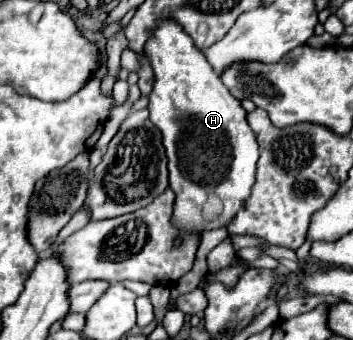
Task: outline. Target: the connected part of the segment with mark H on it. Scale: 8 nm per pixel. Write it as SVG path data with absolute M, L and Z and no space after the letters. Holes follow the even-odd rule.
M162 20L152 40L146 42L146 58L154 70L154 86L150 94L150 120L160 128L164 138L164 148L168 156L170 170L170 188L176 194L172 222L178 232L186 234L202 234L204 230L216 230L228 226L234 216L244 208L244 202L250 198L252 186L256 182L256 166L258 166L258 140L246 120L246 110L242 104L226 90L220 76L210 68L204 60L206 56L188 40L186 32L172 20ZM210 196L216 196L222 202L222 214L218 214L212 222L202 218L202 208Z

